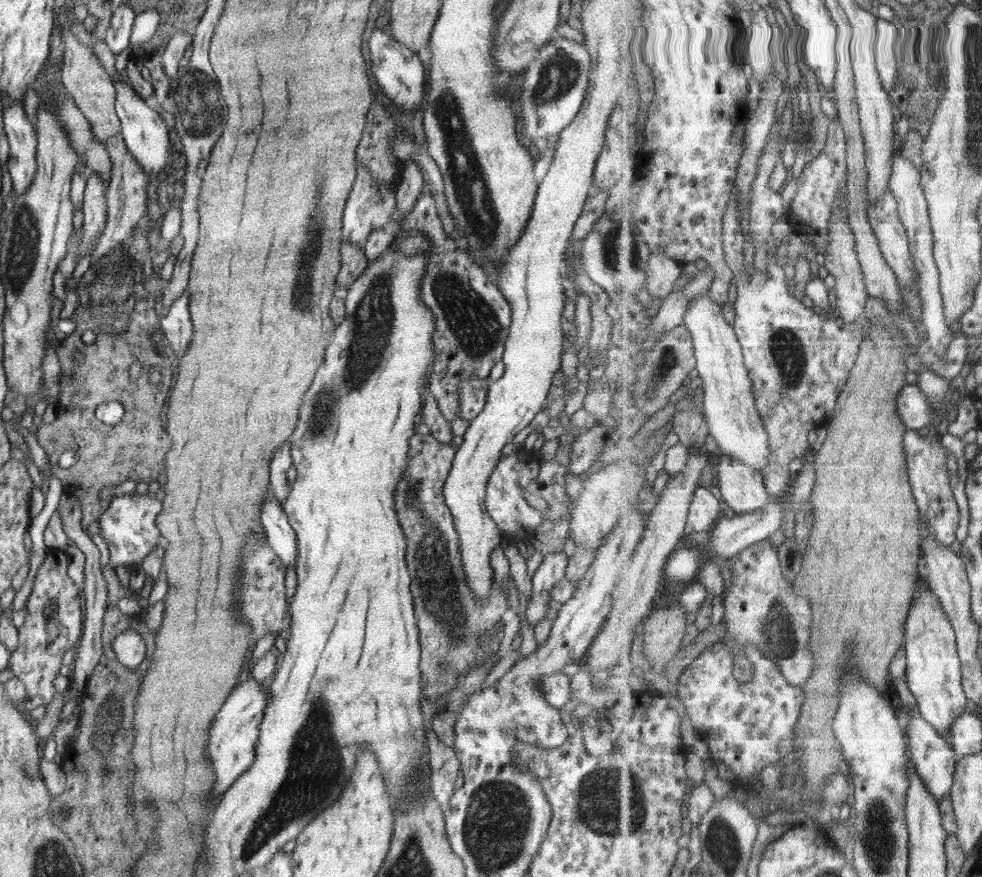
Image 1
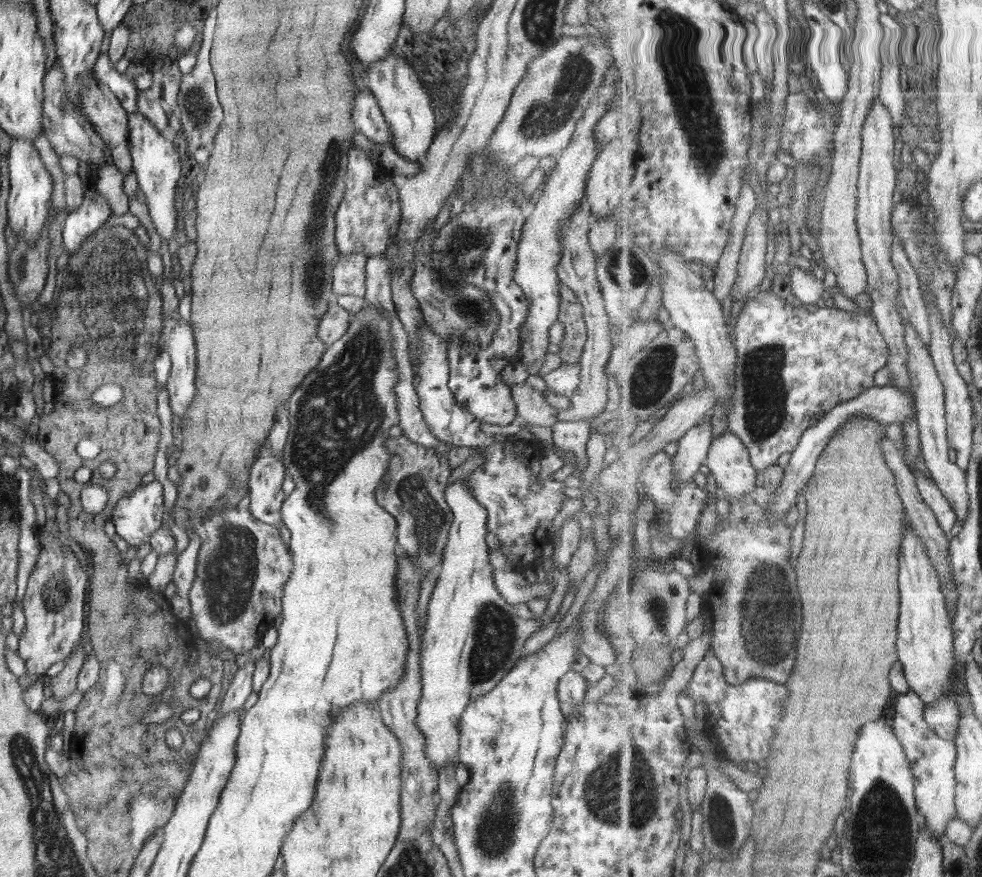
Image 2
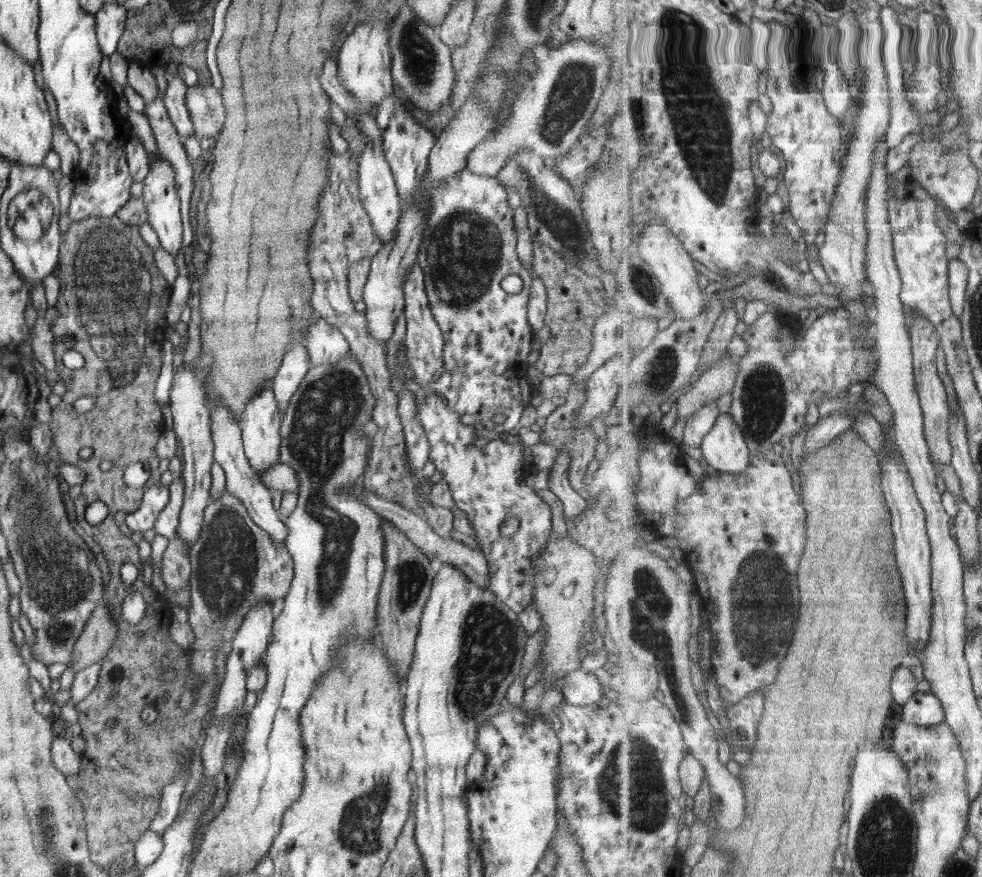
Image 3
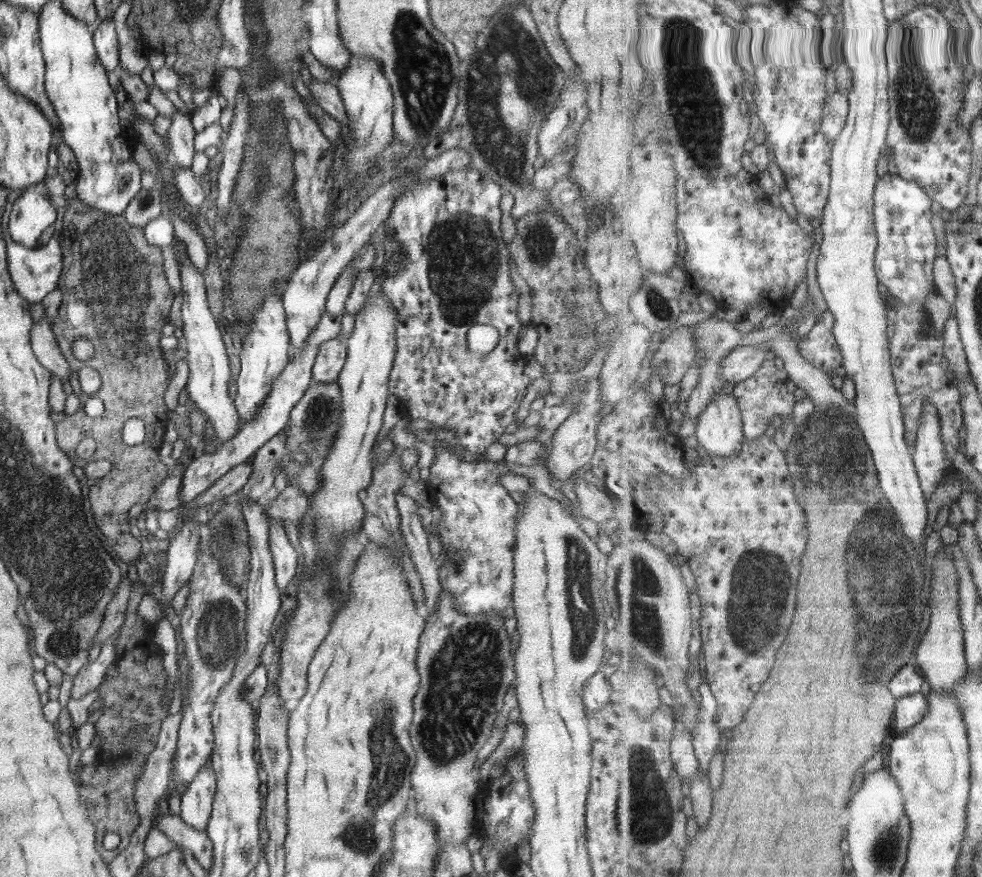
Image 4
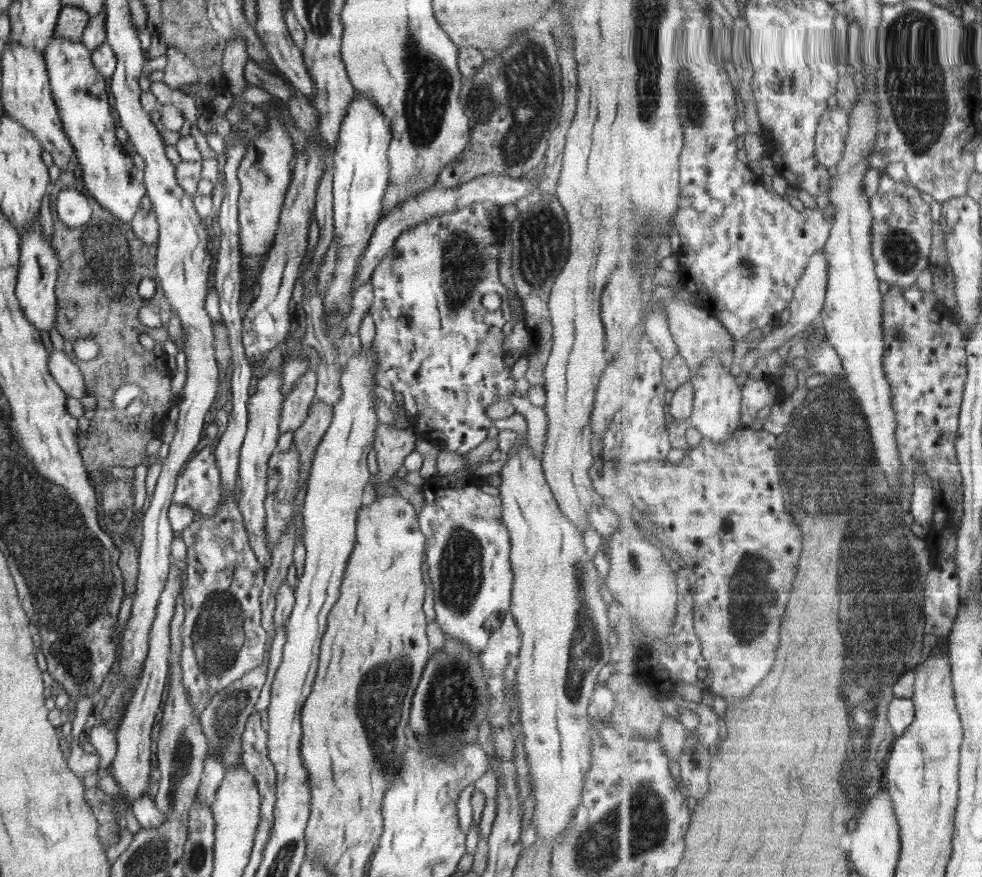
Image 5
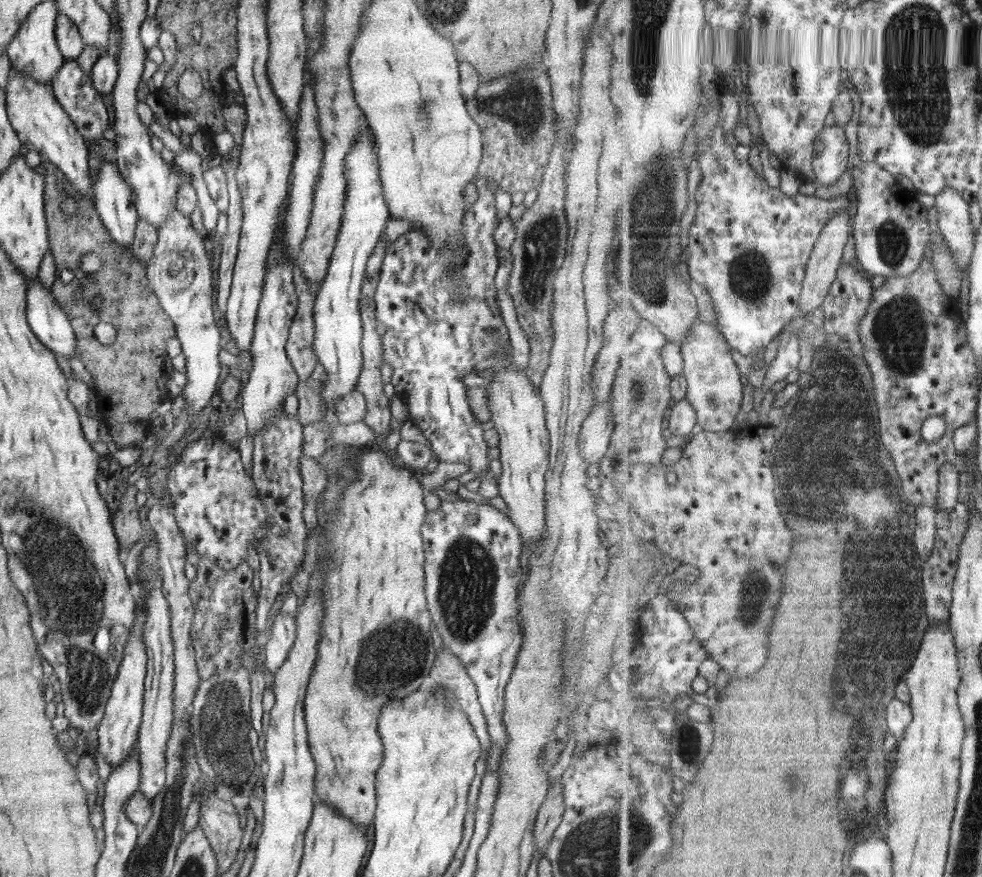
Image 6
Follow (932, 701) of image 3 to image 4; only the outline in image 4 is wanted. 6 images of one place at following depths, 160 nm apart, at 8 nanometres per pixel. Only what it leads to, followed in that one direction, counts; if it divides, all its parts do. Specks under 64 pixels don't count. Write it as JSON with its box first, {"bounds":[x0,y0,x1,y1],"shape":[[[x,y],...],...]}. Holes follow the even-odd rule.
{"bounds":[895,693,931,733],"shape":[[[918,693],[899,698],[895,724],[898,733],[914,728],[926,720],[930,711],[931,698],[926,694]]]}

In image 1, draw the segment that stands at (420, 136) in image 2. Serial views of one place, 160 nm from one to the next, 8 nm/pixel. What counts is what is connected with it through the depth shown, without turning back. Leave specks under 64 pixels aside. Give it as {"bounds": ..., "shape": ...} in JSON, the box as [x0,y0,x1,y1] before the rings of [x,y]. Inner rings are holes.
{"bounds":[368,29,427,112],"shape":[[[378,29],[372,32],[372,36],[368,40],[368,52],[370,52],[370,62],[372,62],[372,76],[387,98],[397,104],[402,112],[418,110],[427,85],[424,66],[420,61],[419,54],[413,53],[410,49],[400,45],[394,38],[390,38],[384,30]]]}

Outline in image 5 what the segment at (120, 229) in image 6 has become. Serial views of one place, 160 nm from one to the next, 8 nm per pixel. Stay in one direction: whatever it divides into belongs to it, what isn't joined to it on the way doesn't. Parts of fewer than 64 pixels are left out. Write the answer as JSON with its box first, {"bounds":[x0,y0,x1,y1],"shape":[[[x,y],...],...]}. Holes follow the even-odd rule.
{"bounds":[43,36,146,223],"shape":[[[52,36],[43,60],[46,64],[52,97],[58,107],[63,129],[74,147],[74,155],[76,155],[83,172],[81,179],[83,191],[88,196],[92,196],[101,207],[110,211],[112,215],[116,215],[118,219],[125,223],[130,222],[138,210],[142,197],[146,195],[146,187],[142,183],[140,170],[136,169],[133,159],[123,151],[124,146],[116,137],[116,120],[110,111],[106,80],[96,72],[96,67],[92,64],[91,52],[88,52],[88,48],[82,44],[82,41],[68,42],[58,36]]]}

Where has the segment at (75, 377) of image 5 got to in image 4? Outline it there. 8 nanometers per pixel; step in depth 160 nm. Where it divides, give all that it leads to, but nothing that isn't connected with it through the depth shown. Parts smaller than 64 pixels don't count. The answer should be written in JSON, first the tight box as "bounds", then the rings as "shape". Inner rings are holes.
{"bounds":[30,315,71,380],"shape":[[[46,315],[33,323],[30,331],[31,347],[38,359],[38,362],[47,368],[52,374],[58,375],[61,380],[71,378],[71,368],[61,348],[57,343],[53,331],[53,325],[46,318]]]}

